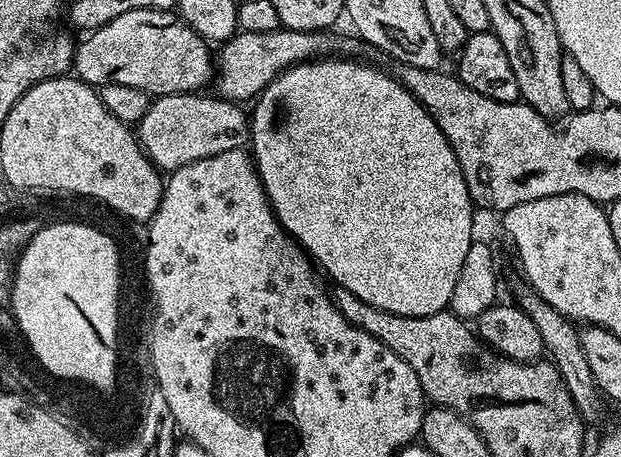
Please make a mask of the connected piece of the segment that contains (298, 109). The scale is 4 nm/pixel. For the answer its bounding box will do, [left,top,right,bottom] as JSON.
[249,58,476,316]

